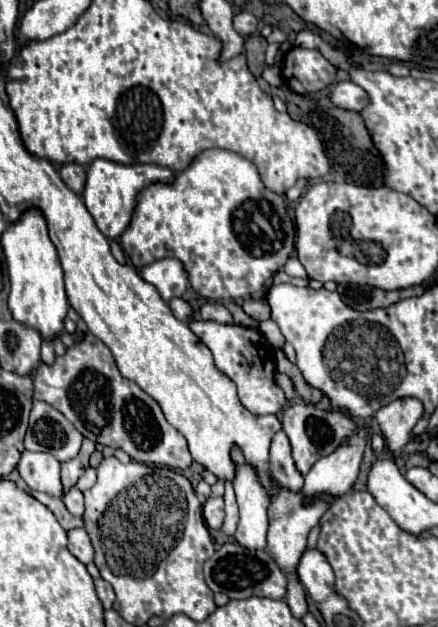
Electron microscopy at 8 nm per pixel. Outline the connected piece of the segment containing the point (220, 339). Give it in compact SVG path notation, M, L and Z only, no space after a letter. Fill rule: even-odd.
M190 319L188 327L212 351L216 369L238 385L240 403L248 411L252 411L252 415L278 413L284 407L286 403L284 391L274 381L276 365L272 359L272 347L258 329L250 329L242 325L222 325L216 321L202 321L202 319L200 321Z

